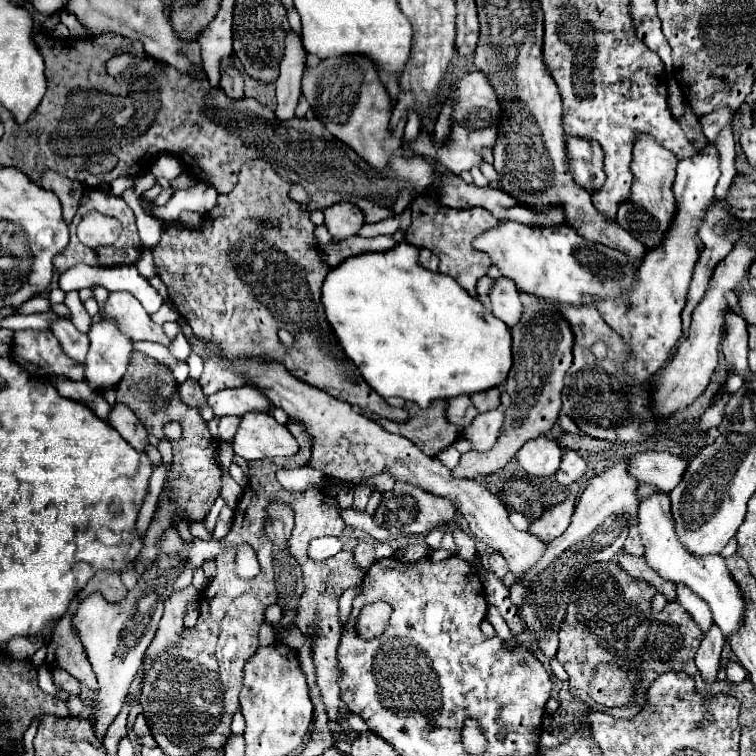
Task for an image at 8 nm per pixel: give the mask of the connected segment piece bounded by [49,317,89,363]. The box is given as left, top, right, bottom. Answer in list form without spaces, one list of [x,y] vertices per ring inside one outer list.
[[[57,317],[53,321],[53,325],[49,325],[49,329],[57,337],[57,341],[61,343],[61,349],[67,353],[67,357],[75,359],[77,363],[85,361],[85,355],[89,349],[89,339],[85,333],[77,331],[75,325],[63,317]]]

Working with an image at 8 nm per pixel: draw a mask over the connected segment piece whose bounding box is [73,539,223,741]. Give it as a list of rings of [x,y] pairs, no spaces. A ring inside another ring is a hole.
[[[193,539],[191,543],[187,543],[187,549],[183,553],[161,555],[159,561],[143,573],[135,589],[131,589],[121,603],[109,605],[99,593],[93,593],[79,605],[73,617],[73,627],[77,629],[81,643],[85,645],[87,657],[93,665],[93,673],[97,675],[97,683],[99,683],[99,689],[95,691],[95,697],[91,701],[93,715],[89,719],[97,741],[103,741],[109,725],[113,723],[113,719],[119,715],[123,707],[123,701],[129,693],[129,685],[137,675],[137,669],[141,667],[143,655],[151,639],[155,637],[165,599],[171,597],[171,593],[181,591],[187,585],[191,585],[193,569],[201,567],[203,561],[207,559],[215,559],[221,551],[223,547],[217,539],[211,543]]]

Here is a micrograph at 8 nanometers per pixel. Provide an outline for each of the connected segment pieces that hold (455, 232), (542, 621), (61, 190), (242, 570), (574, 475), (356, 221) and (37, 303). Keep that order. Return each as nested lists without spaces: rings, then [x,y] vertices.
[[[435,189],[425,191],[423,195],[415,197],[415,201],[411,203],[411,225],[405,233],[405,241],[415,245],[415,247],[425,247],[431,249],[439,259],[439,271],[445,275],[451,275],[457,279],[459,285],[463,285],[463,289],[471,295],[471,297],[479,297],[475,283],[479,277],[487,275],[491,261],[487,253],[481,253],[477,249],[473,249],[473,241],[499,225],[499,219],[495,219],[489,211],[481,209],[481,207],[471,207],[471,209],[453,209],[453,207],[445,207],[439,203],[439,195]]]
[[[619,461],[603,473],[595,475],[583,491],[583,495],[579,497],[571,525],[561,537],[547,543],[547,551],[541,557],[541,561],[525,577],[517,577],[513,573],[507,573],[503,577],[503,583],[507,587],[515,581],[521,581],[525,585],[527,597],[523,603],[523,621],[545,657],[553,657],[557,653],[557,633],[565,617],[565,609],[569,605],[571,585],[577,579],[577,573],[585,569],[585,565],[589,563],[593,565],[597,561],[613,561],[617,553],[623,549],[627,531],[637,521],[639,499],[635,495],[635,489],[637,479],[633,479],[627,473],[625,461]]]
[[[47,171],[41,177],[41,187],[47,191],[53,191],[59,197],[59,201],[63,205],[63,219],[65,219],[65,223],[71,223],[73,215],[77,213],[79,201],[83,197],[83,185],[79,181],[61,177],[55,171]]]
[[[245,545],[237,553],[237,575],[241,579],[251,579],[257,573],[259,573],[259,563],[255,559],[255,553],[253,553],[253,549],[249,545]]]
[[[565,451],[563,459],[561,459],[561,467],[555,473],[555,479],[563,485],[569,487],[571,483],[575,483],[579,477],[583,477],[583,473],[587,471],[587,463],[585,459],[577,453],[577,451]]]
[[[337,203],[325,209],[325,227],[337,241],[353,237],[363,227],[363,213],[357,205]]]
[[[36,296],[22,304],[16,312],[19,314],[42,313],[49,311],[50,308],[51,304],[47,296]]]

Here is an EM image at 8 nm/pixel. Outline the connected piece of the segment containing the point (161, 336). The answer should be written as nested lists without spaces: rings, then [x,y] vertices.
[[[111,293],[105,303],[105,315],[95,315],[95,321],[113,317],[119,323],[119,329],[127,333],[135,341],[153,341],[163,347],[169,347],[173,339],[169,339],[161,325],[153,323],[143,305],[131,293]]]

